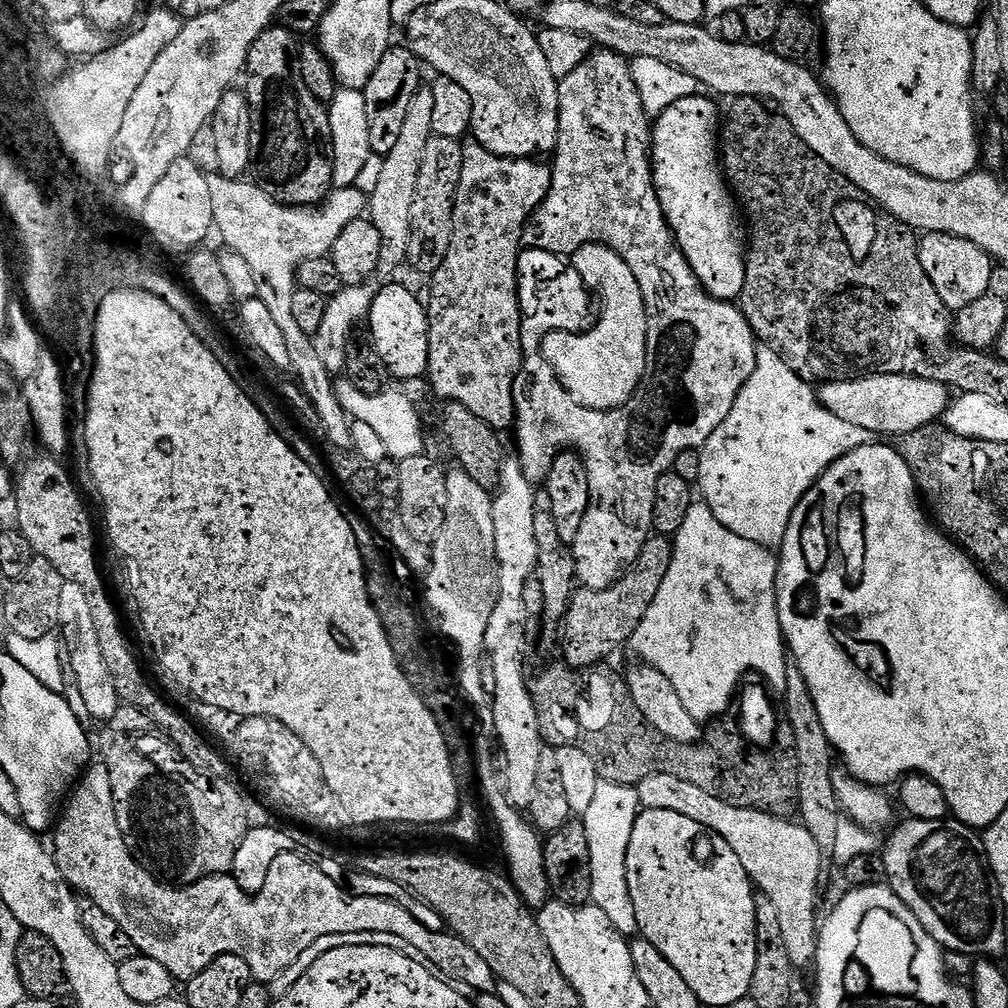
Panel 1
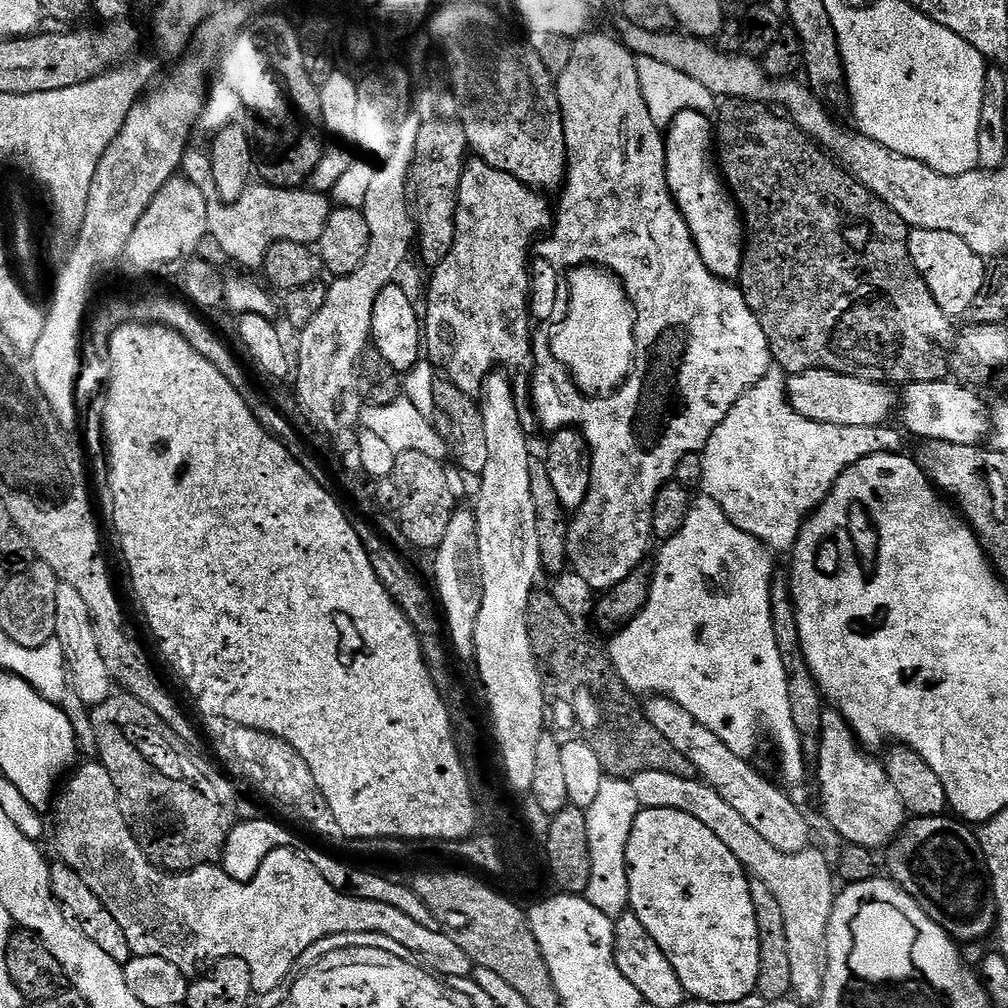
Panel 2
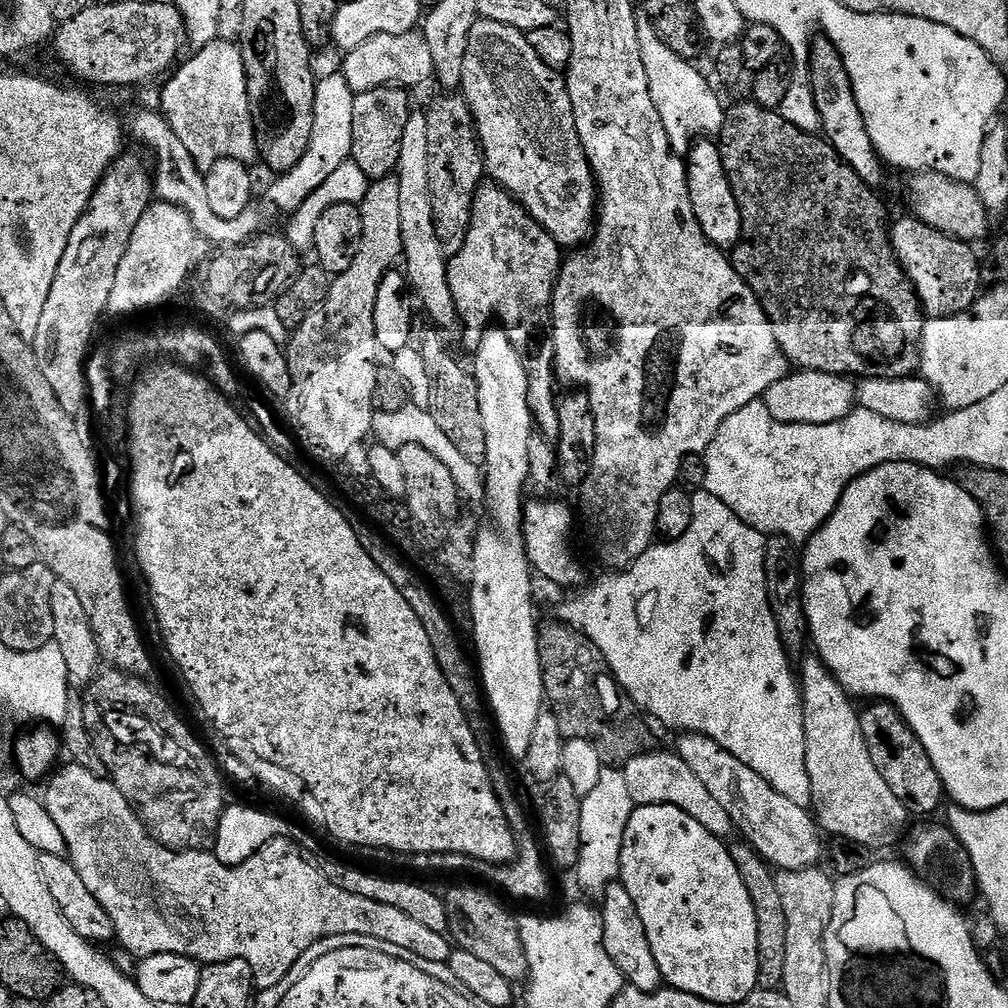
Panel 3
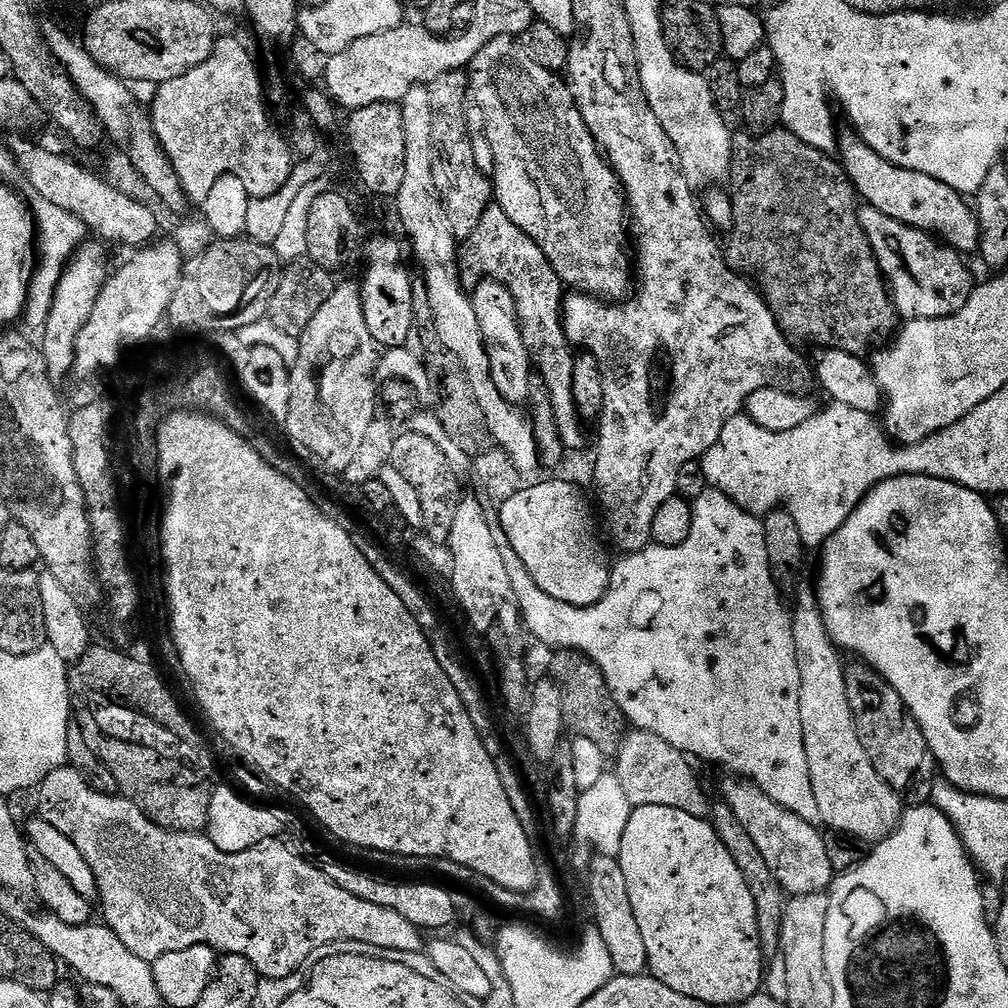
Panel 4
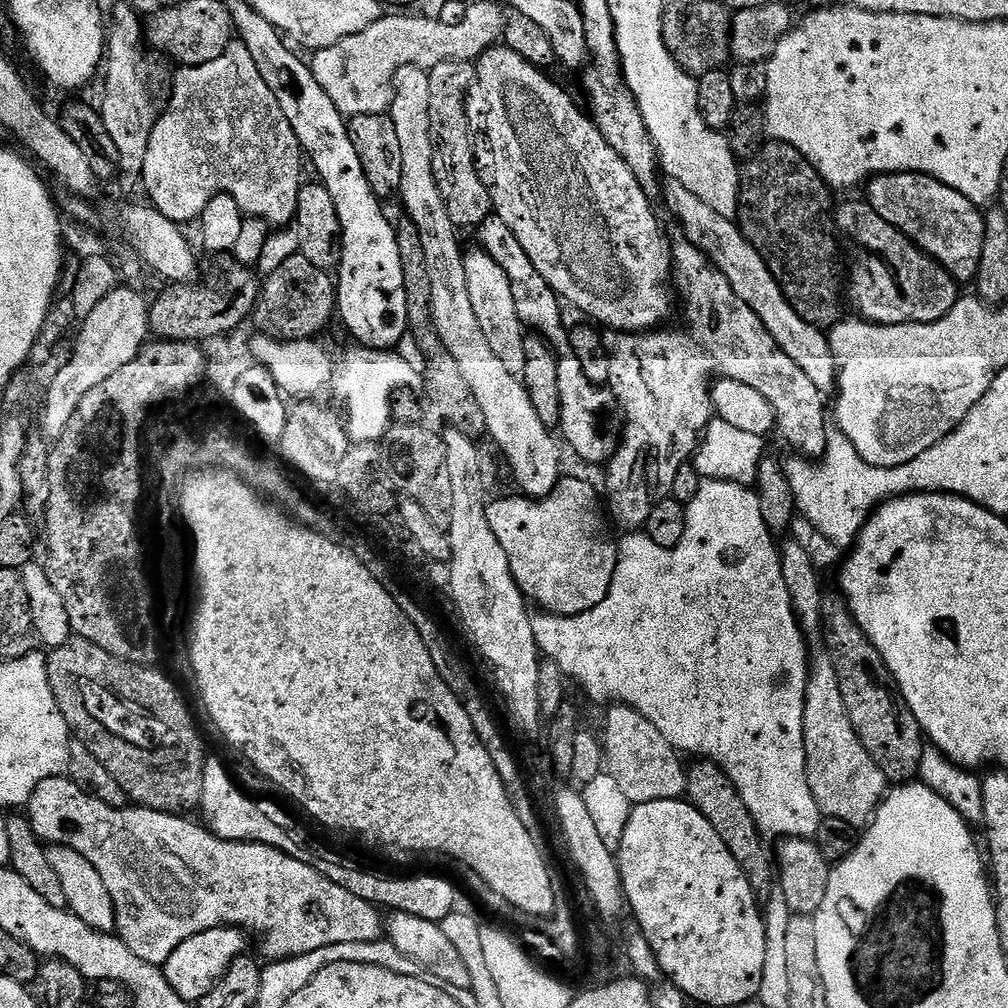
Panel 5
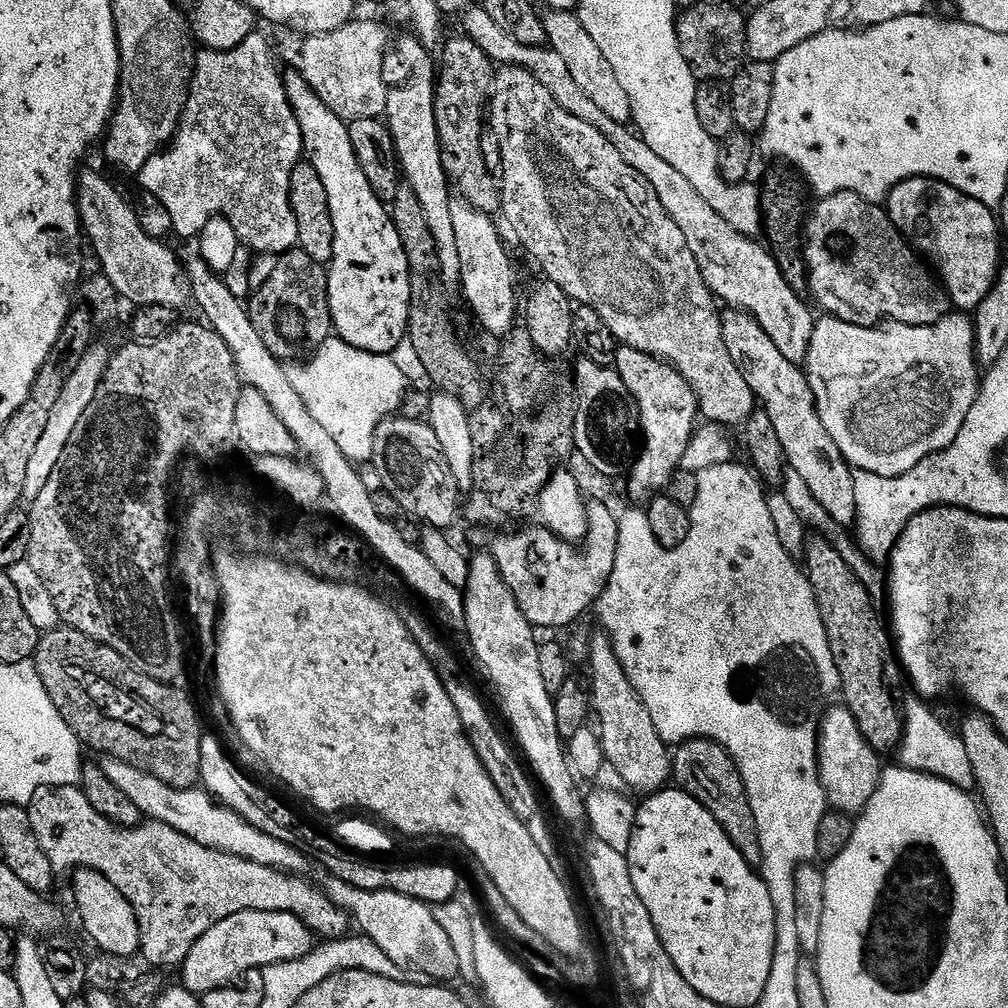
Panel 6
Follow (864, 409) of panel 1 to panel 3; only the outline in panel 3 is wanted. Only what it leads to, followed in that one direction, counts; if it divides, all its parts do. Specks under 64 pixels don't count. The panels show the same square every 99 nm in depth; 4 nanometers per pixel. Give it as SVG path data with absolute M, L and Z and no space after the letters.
M796 370L782 382L774 382L770 390L766 390L762 397L766 410L778 422L787 424L825 424L838 422L851 414L857 407L856 390L851 379L826 374L825 372L806 372Z

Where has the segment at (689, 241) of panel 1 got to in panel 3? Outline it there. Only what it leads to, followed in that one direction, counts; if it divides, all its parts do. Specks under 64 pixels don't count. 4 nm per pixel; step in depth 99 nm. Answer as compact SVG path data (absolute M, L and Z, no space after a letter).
M708 138L697 139L686 153L686 167L690 206L694 206L694 218L698 218L702 234L706 234L706 238L710 238L710 242L719 248L725 250L735 248L740 240L742 214L738 210L738 202L734 202L734 190L730 190L730 182L726 178L719 143Z

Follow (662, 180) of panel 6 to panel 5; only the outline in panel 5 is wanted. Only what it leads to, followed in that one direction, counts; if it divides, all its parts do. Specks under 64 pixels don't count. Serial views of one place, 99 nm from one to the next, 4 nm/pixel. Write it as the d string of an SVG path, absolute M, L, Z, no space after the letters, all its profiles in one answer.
M677 180L667 181L662 196L668 199L673 214L680 219L684 227L683 235L707 254L712 265L727 278L730 286L734 286L734 294L738 294L738 298L742 298L742 302L746 302L746 306L758 314L762 326L770 330L770 338L778 342L782 351L810 377L810 382L814 382L820 392L835 393L838 388L838 369L827 335L802 319L794 306L790 306L786 294L782 294L782 286L778 286L774 274L770 274L770 266L762 254L754 250L754 246L750 246L748 239L740 233L739 223L718 214L718 210L710 210L710 206L706 206L698 194L690 194L690 190Z

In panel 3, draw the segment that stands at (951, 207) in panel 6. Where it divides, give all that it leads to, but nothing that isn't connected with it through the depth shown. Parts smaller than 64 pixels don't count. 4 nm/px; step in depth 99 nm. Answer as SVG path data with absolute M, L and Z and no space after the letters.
M823 34L813 35L812 45L808 48L808 85L814 94L814 106L818 106L820 132L828 145L835 150L870 187L879 189L884 180L886 165L876 152L874 142L870 142L870 130L866 130L866 118L858 110L858 98L854 98L854 86L846 70L844 60L838 54L834 42Z

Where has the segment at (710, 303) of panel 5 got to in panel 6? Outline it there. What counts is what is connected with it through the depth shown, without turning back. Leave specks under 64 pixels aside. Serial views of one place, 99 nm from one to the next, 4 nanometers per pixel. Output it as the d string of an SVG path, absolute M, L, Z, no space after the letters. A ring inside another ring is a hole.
M725 311L722 336L726 350L730 350L730 358L734 358L738 370L742 370L742 378L746 378L759 407L770 414L770 422L774 422L774 430L778 430L778 442L782 442L787 467L796 471L797 478L808 487L809 494L820 503L821 510L834 523L851 525L856 518L854 469L844 459L838 446L834 446L834 438L826 434L803 367L781 354L778 346L770 342L770 336L747 312ZM617 347L614 367L640 407L642 447L627 477L628 492L636 499L633 501L648 502L667 489L670 478L680 468L682 454L686 454L686 446L698 427L696 396L678 370L642 350Z

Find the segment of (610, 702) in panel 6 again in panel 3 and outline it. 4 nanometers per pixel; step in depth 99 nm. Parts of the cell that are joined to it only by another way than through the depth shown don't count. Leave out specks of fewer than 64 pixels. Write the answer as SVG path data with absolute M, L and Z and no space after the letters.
M649 750L641 752L639 756L623 765L624 788L627 799L636 806L678 806L682 814L690 814L694 822L706 826L710 834L721 838L728 838L734 832L730 815L714 802L714 797L702 786L702 781L686 766L686 762L675 751L655 752Z

